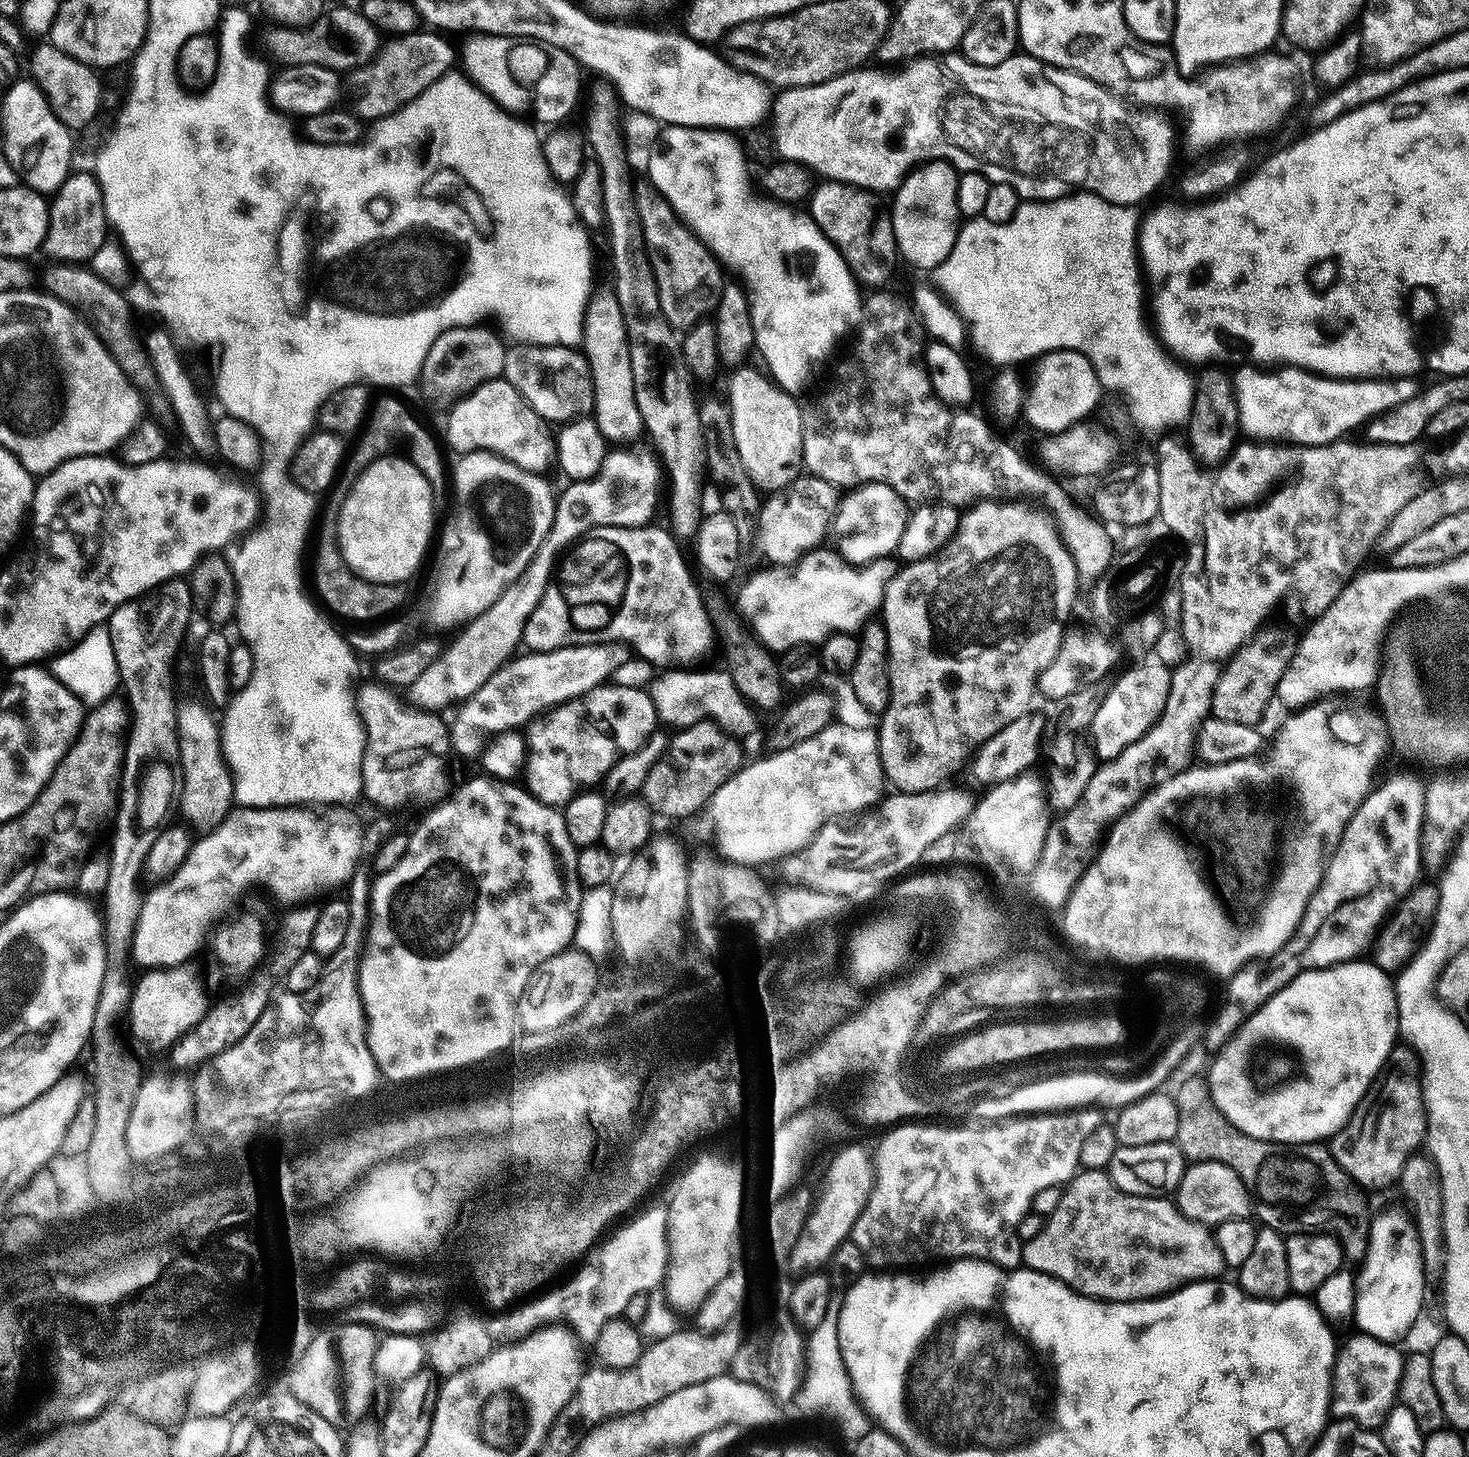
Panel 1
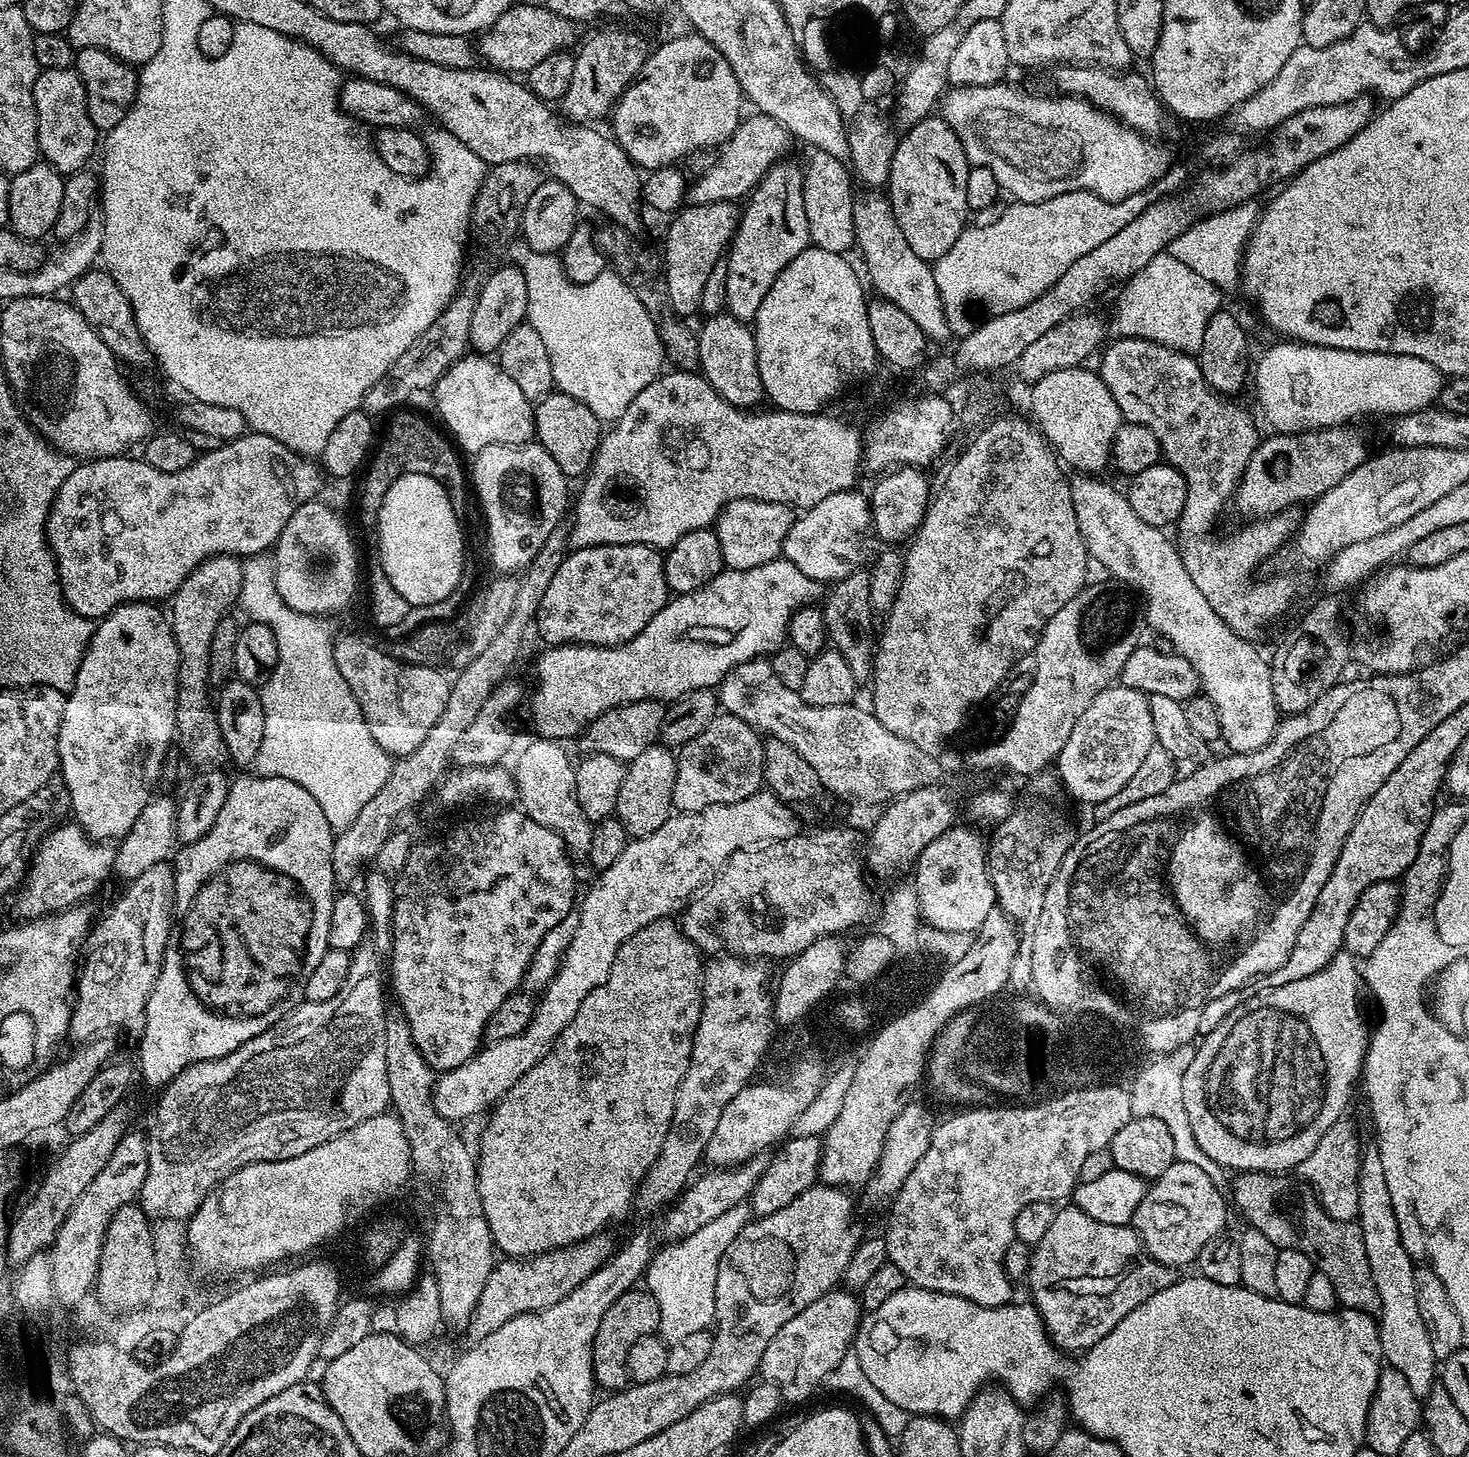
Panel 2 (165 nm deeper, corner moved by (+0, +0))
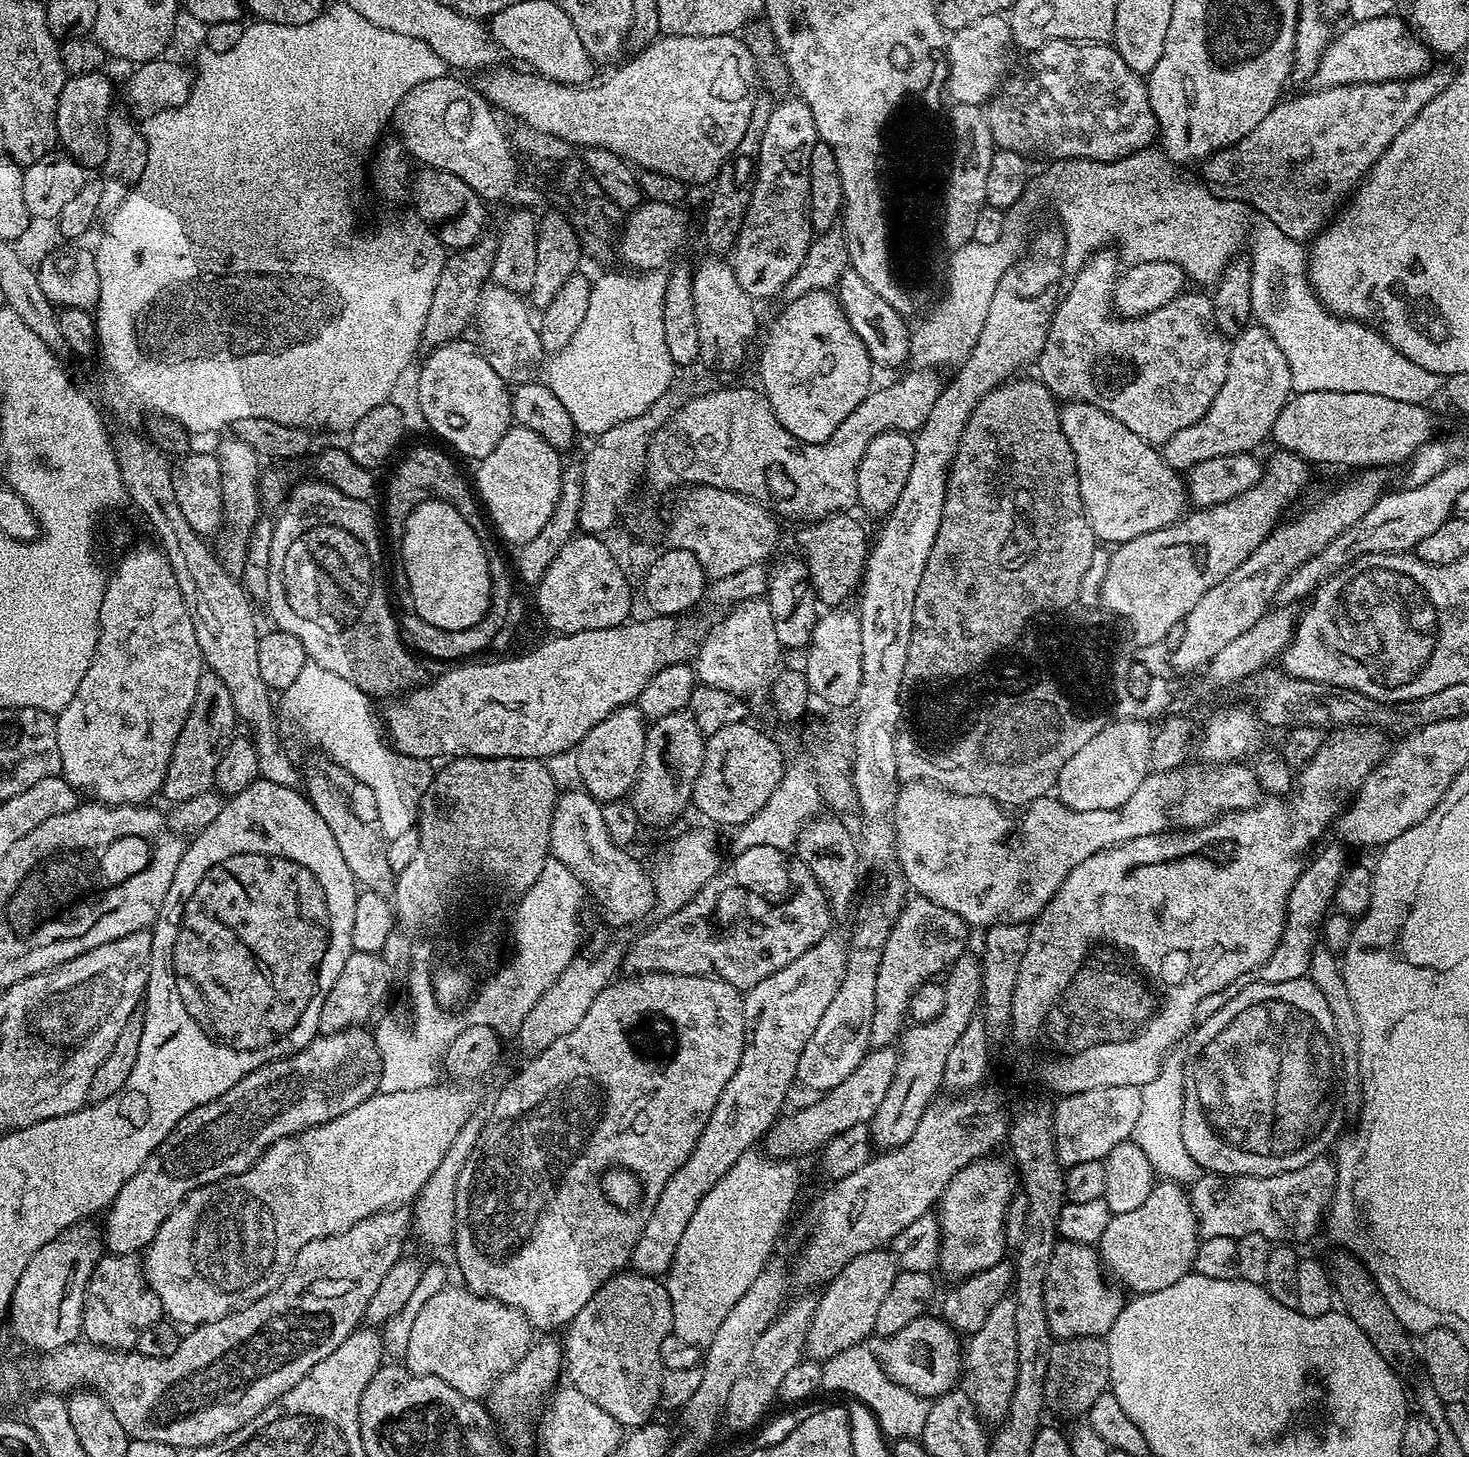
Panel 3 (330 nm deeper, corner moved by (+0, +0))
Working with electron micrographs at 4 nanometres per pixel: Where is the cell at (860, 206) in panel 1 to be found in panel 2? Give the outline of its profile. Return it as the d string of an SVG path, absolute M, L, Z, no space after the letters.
M813 151L811 153L812 157L809 158L808 164L805 163L803 165L804 169L804 201L806 202L806 220L810 222L810 238L812 239L812 244L817 248L821 248L822 250L830 250L831 252L838 252L841 254L847 253L847 248L850 249L856 243L856 235L854 234L854 202L852 201L852 197L854 195L854 187L852 188L852 184L854 185L854 176L850 171L849 165L845 163L843 160L839 160L838 158L834 158L830 154L826 154L825 152Z

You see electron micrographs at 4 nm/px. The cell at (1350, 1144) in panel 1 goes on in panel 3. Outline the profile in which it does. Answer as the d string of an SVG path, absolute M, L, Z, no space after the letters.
M1331 1155L1315 1156L1298 1170L1279 1172L1273 1176L1226 1176L1206 1174L1190 1186L1192 1209L1196 1215L1198 1232L1205 1236L1234 1236L1262 1234L1273 1242L1296 1242L1308 1240L1320 1228L1320 1219L1325 1219L1332 1198L1336 1195L1336 1162Z

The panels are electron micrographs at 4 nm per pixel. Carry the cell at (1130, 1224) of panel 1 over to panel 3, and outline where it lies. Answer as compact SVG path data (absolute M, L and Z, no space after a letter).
M1065 1239L1057 1243L1044 1283L1046 1318L1053 1337L1060 1340L1081 1336L1103 1337L1112 1329L1112 1323L1125 1306L1126 1296L1119 1287L1111 1288L1104 1281L1104 1274L1100 1253L1093 1245Z

